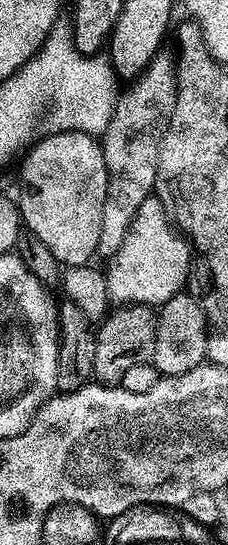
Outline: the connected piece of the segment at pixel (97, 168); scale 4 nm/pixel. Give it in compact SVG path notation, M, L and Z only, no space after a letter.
M56 131L42 139L38 145L30 144L21 165L21 197L19 208L24 228L34 233L50 249L51 255L62 266L87 265L98 252L101 228L103 227L103 205L107 199L109 176L107 163L101 150L101 141L89 133Z

